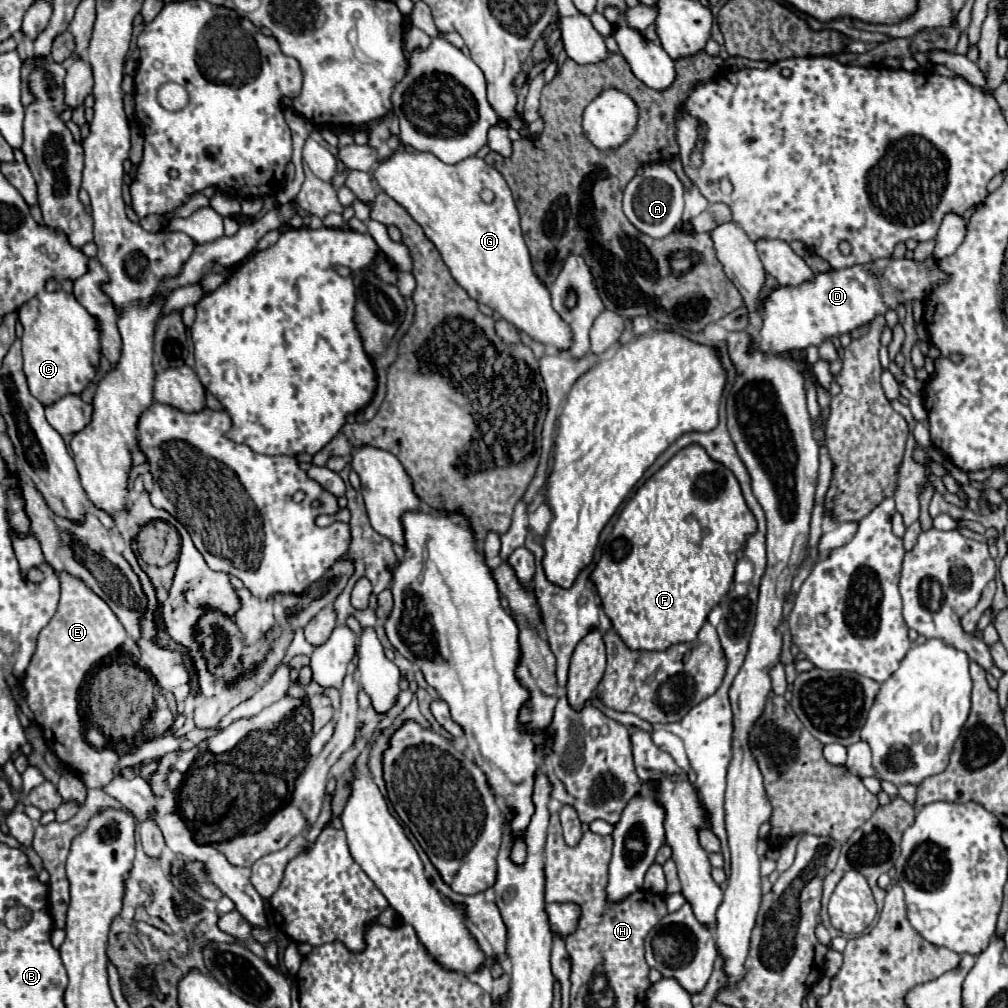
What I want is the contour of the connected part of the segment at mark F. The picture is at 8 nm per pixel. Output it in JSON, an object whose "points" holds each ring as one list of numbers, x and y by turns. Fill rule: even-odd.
{"points":[[688,445,684,447,682,451,678,451,658,473,654,473,636,493,634,497,626,503,626,507,622,509,614,529,612,529,612,541,608,545,608,549,602,553,600,561,596,563,592,575,590,575,590,581,594,583,598,595,600,595,600,601,602,601,602,609,604,613,610,617,612,621,612,627,614,631,620,635,620,639,626,643,628,649,640,649,640,651,664,651,668,649,670,645,676,645,676,643,686,643,686,641,694,641,700,627,704,625,708,613,712,611,714,605,720,603,720,599,728,593,730,585,732,585,732,577,734,577,734,567,736,567,736,561,738,561,738,551,742,551,742,545,746,541,746,535,754,533,754,515,752,511,748,509,744,497,742,497,742,491,740,491,740,485,734,477,732,471,728,471,726,467,722,467,720,463,712,461,708,457,708,453,700,447,700,445]]}

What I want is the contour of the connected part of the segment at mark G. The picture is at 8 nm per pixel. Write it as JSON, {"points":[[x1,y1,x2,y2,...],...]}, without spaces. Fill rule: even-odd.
{"points":[[398,151,388,161,378,163,376,169,372,171,372,177,376,179,378,187,386,191,392,199,396,199,412,215,412,219,424,229,426,237,440,251,456,283,472,299,492,307,496,313,500,313,508,323,512,323,518,331,526,333,530,339,546,347,554,347,556,351,568,351,568,347,572,345,572,329,552,309,550,289,544,287,544,283,540,283,540,279,536,279,536,273,532,271,532,259,520,231,518,211,510,187,494,167,486,165,484,159,480,157,468,157,460,163,446,165,432,153],[482,191,484,197,490,199,490,203,482,201,480,197]]}

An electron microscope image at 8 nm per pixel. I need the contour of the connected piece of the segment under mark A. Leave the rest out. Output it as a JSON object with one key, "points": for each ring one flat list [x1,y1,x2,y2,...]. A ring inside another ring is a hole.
{"points":[[662,161,646,165,642,175,636,175,624,189,622,201,624,215,628,221,652,239,664,239,672,231,678,231,682,225,682,209,684,209,684,187,676,173]]}

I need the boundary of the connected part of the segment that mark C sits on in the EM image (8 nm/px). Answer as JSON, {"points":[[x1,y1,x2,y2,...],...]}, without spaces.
{"points":[[64,291,38,293,18,311,18,319,24,325,22,357,24,375,30,393,44,405,52,405,64,395,80,395,88,383,96,377,100,365,100,331,96,331,96,319,76,301,74,295]]}

